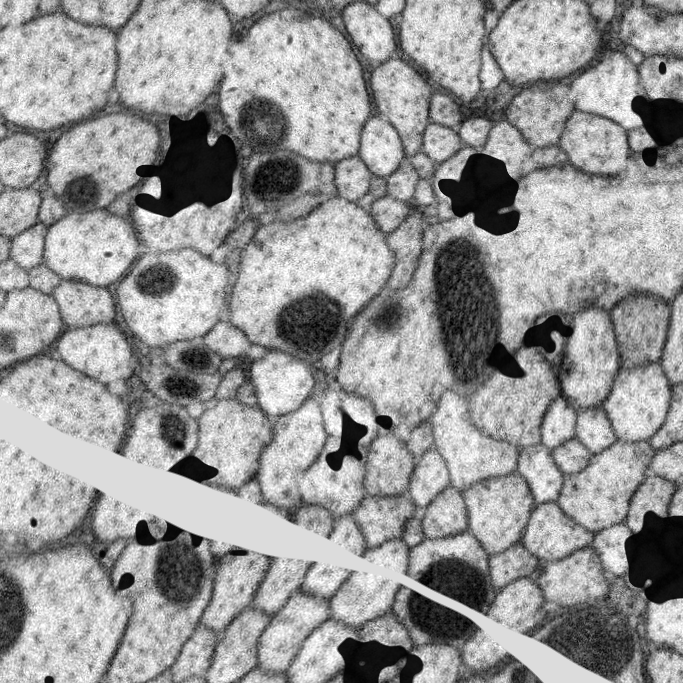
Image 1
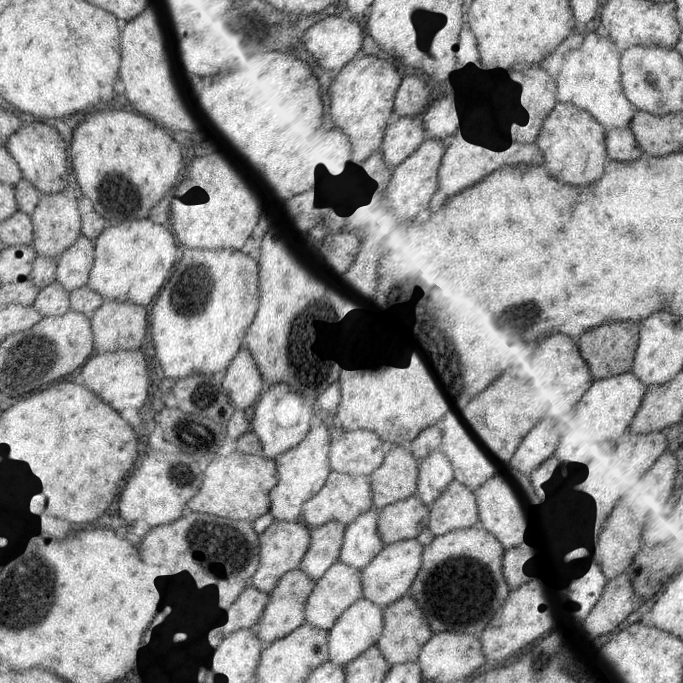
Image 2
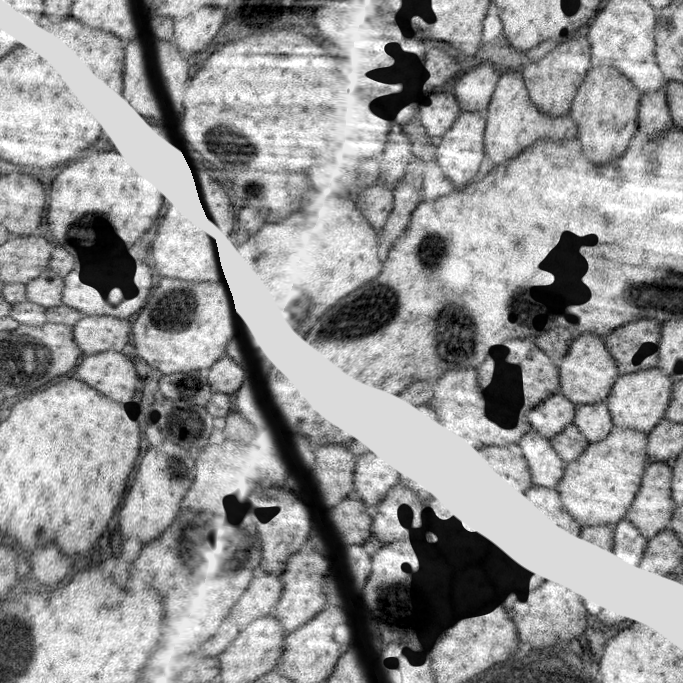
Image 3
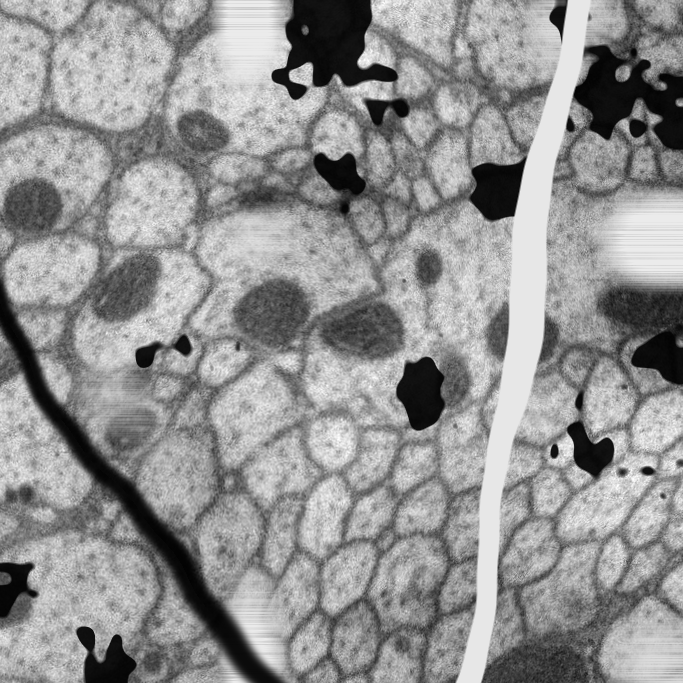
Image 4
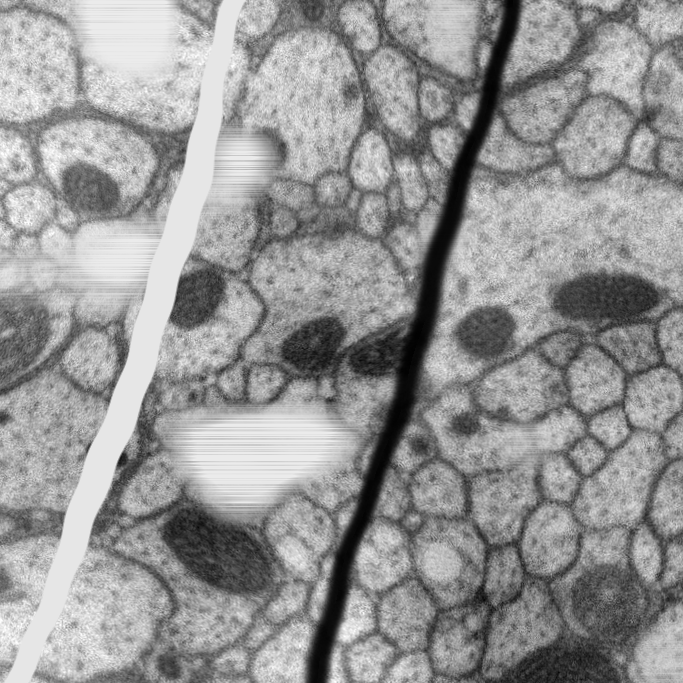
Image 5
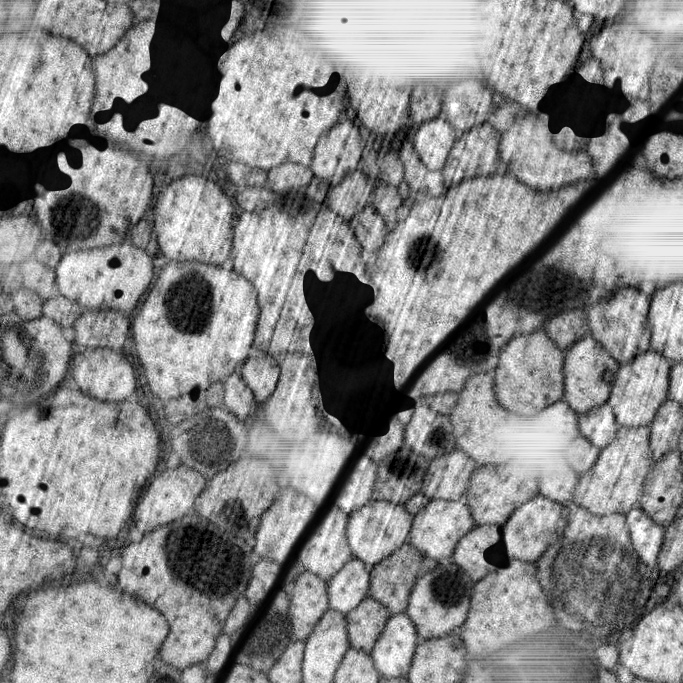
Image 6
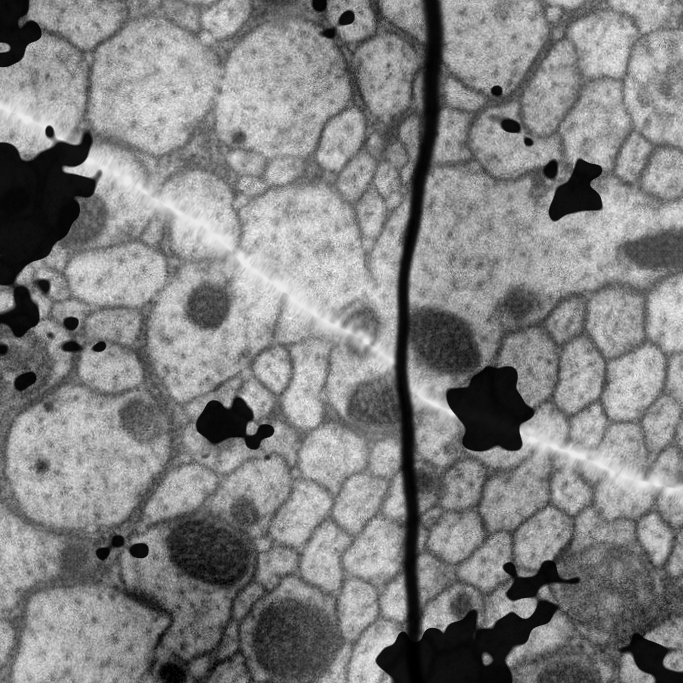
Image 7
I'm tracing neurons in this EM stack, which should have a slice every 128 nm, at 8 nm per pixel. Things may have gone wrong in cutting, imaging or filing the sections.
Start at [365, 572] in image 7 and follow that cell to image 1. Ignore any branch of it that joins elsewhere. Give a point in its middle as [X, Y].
[304, 615]

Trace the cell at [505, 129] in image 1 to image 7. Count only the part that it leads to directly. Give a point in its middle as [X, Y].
[500, 144]

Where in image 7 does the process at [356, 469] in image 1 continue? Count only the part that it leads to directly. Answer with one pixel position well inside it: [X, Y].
[331, 454]

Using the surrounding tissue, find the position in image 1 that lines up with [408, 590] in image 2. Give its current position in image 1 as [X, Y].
[394, 598]

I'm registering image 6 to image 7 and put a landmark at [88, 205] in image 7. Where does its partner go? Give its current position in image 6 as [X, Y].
[80, 206]

